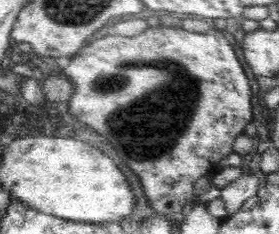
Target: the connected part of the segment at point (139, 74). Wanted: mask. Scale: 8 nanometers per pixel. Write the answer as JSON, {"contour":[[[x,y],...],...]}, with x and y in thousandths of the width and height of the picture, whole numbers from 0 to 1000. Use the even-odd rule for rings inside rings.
{"contour":[[[538,115],[538,124],[473,158],[384,150],[337,171],[319,192],[308,188],[272,235],[251,244],[251,269],[229,295],[215,295],[211,312],[254,338],[262,355],[262,402],[240,449],[226,449],[237,483],[247,479],[247,491],[258,491],[265,509],[301,521],[394,603],[394,620],[423,645],[430,679],[495,748],[513,791],[513,816],[527,833],[527,876],[545,885],[548,906],[563,902],[599,923],[670,893],[688,833],[703,829],[695,782],[738,748],[756,748],[789,684],[842,650],[835,632],[842,594],[875,560],[875,543],[903,521],[896,355],[875,316],[846,218],[789,132],[681,141],[681,132],[631,124],[631,115]]]}

